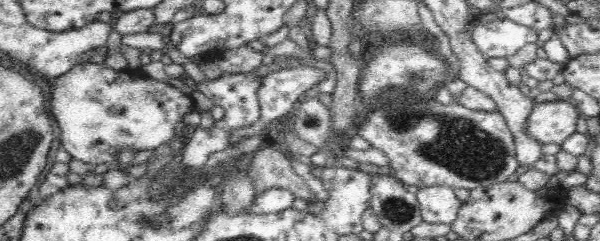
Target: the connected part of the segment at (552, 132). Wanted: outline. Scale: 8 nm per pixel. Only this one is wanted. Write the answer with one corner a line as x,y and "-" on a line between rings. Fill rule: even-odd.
571,99
542,102
534,105
527,119
529,138
543,143
560,144
577,131
577,122
583,115

